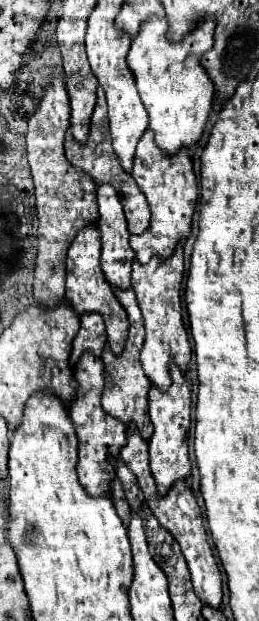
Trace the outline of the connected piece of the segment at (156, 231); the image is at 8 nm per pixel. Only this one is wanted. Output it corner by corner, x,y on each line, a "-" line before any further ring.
147,131
137,145
131,175
151,207
151,225
143,235
131,235
131,249
135,251
137,261
143,265
149,263
151,257
159,257
161,261
165,261
173,255
173,249
191,235
191,221
199,199
199,191
189,153
187,149
181,149
181,153
165,157
153,141
153,133

